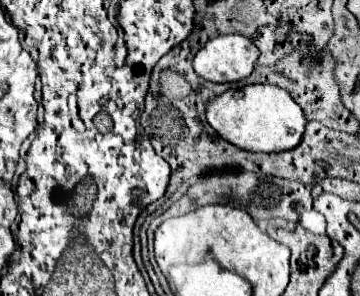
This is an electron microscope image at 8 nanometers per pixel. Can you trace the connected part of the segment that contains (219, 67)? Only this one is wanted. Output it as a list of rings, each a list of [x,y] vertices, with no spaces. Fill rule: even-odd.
[[[218,35],[194,55],[192,65],[206,81],[232,83],[252,73],[258,55],[258,47],[244,35]]]

